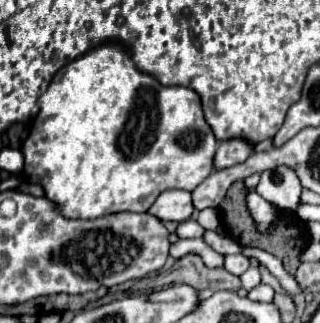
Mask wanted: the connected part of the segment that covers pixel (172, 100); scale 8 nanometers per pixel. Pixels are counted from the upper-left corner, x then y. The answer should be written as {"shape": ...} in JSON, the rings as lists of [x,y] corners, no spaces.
{"shape":[[[101,45],[91,49],[89,53],[73,59],[71,63],[67,63],[51,81],[49,89],[39,97],[39,115],[33,119],[31,123],[30,135],[27,141],[21,147],[21,153],[25,155],[25,169],[23,175],[27,177],[29,183],[37,183],[45,189],[45,195],[55,201],[61,209],[61,213],[65,217],[71,219],[97,219],[97,217],[105,217],[111,213],[119,213],[119,211],[133,211],[133,213],[145,213],[153,201],[159,197],[161,191],[167,189],[187,189],[193,191],[205,177],[209,177],[213,173],[213,157],[215,157],[215,149],[217,149],[217,137],[213,135],[213,129],[209,129],[203,109],[201,109],[201,99],[195,91],[187,89],[187,87],[163,87],[159,85],[159,81],[147,73],[141,73],[133,61],[131,55],[125,47],[121,45]]]}

